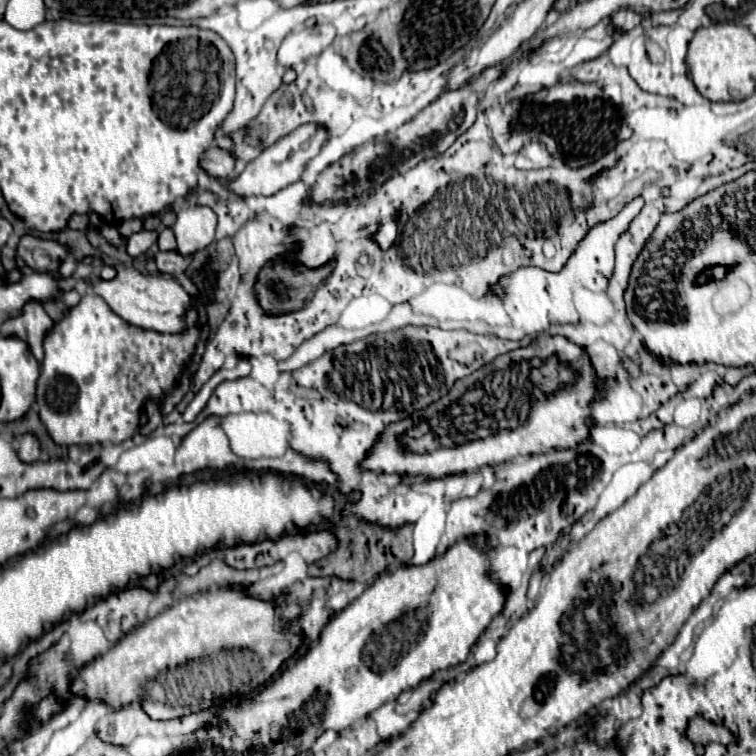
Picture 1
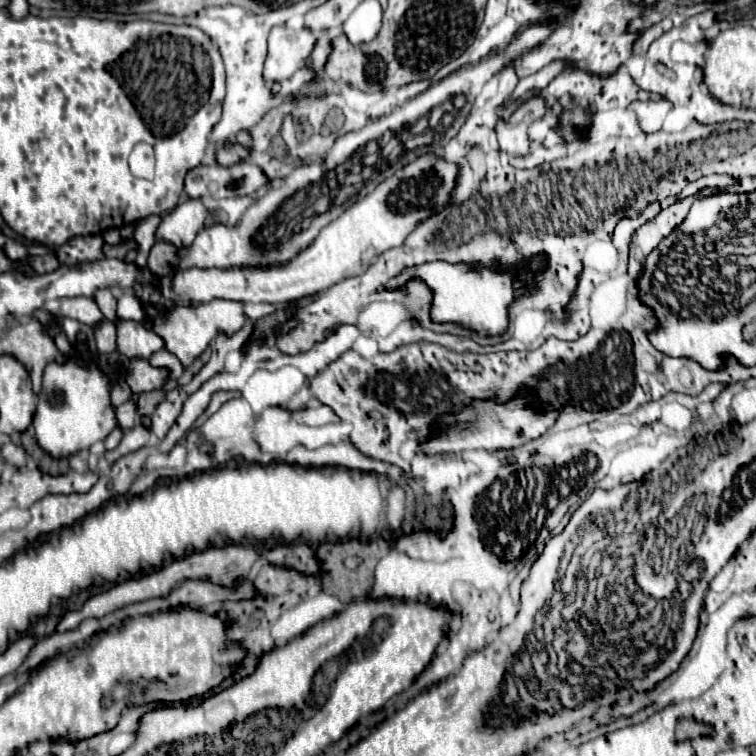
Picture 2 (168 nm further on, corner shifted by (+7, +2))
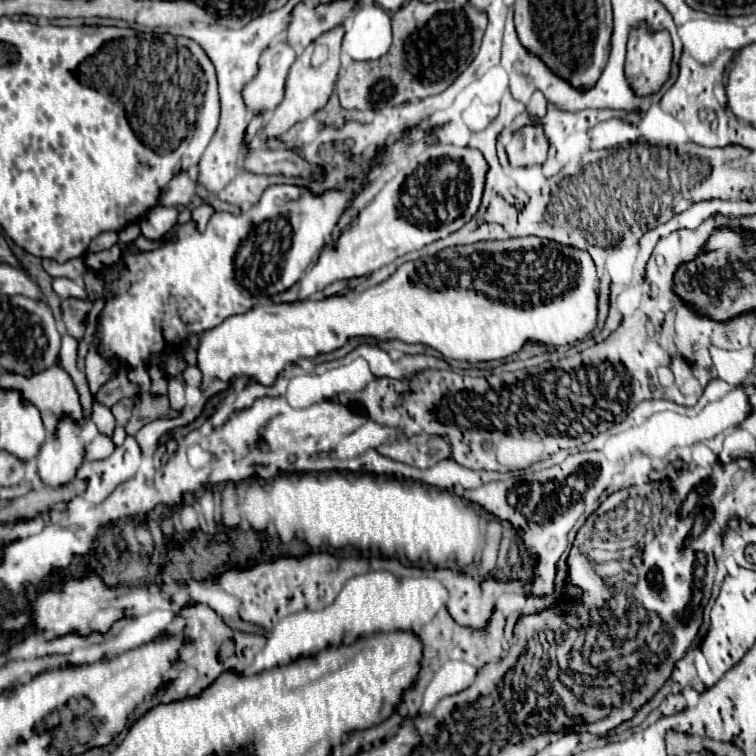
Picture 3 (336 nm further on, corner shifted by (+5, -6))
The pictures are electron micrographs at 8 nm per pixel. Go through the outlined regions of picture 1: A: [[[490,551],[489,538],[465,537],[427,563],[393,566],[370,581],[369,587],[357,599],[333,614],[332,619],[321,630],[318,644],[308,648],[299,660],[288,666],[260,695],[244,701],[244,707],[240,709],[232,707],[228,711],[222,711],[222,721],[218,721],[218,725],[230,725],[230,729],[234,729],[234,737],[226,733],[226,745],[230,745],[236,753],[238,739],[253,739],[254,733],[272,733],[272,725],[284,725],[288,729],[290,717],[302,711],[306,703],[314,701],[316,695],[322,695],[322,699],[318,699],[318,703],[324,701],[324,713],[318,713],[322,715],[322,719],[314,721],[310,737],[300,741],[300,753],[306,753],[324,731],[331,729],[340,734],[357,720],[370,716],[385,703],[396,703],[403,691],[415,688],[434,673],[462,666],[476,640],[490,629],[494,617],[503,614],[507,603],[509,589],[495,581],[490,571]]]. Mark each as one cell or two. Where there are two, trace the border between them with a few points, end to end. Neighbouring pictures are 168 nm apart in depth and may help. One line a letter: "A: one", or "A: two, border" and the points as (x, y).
A: one

